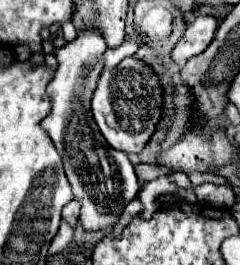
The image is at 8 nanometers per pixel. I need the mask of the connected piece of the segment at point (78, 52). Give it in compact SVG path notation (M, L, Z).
M83 29L83 33L77 33L77 37L71 43L67 43L61 49L55 49L55 57L57 57L59 65L57 65L55 77L47 85L47 93L51 97L53 109L43 119L43 125L41 125L51 135L59 155L63 157L65 173L73 187L73 195L81 201L79 221L83 223L83 227L87 231L103 231L105 227L113 227L119 221L127 203L131 203L139 193L139 179L135 175L131 161L127 159L127 155L123 151L111 149L111 145L107 145L105 137L99 133L99 127L95 125L95 119L91 117L91 97L93 97L95 85L99 81L99 75L103 71L103 53L105 51L107 51L107 43L103 41L103 37L99 37L99 33L95 33L95 29Z

